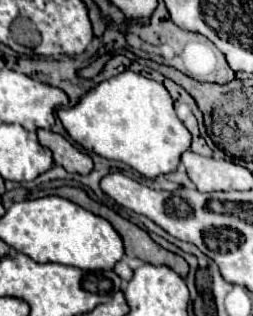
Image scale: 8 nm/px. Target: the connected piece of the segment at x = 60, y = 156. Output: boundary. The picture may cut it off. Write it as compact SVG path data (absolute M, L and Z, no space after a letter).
M39 129L37 131L39 143L47 149L51 149L53 159L57 165L65 167L69 173L79 173L79 175L89 175L93 169L93 161L89 155L77 151L67 139L63 139L61 135L47 131L47 129Z

